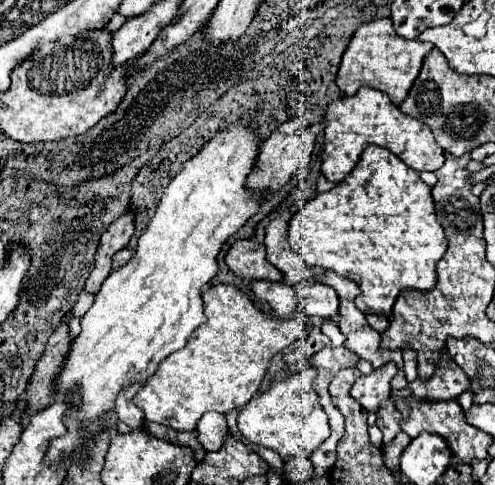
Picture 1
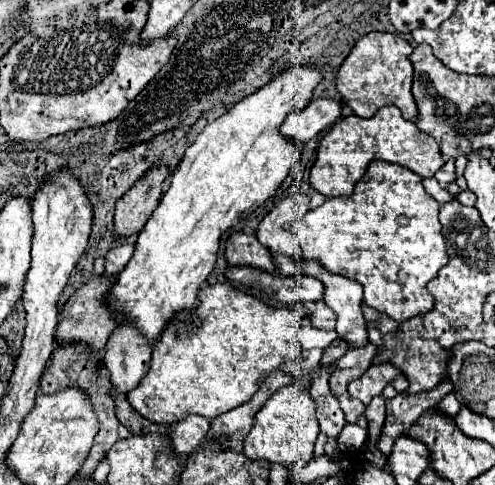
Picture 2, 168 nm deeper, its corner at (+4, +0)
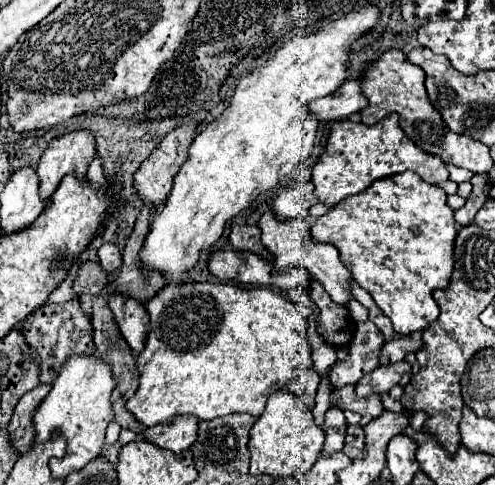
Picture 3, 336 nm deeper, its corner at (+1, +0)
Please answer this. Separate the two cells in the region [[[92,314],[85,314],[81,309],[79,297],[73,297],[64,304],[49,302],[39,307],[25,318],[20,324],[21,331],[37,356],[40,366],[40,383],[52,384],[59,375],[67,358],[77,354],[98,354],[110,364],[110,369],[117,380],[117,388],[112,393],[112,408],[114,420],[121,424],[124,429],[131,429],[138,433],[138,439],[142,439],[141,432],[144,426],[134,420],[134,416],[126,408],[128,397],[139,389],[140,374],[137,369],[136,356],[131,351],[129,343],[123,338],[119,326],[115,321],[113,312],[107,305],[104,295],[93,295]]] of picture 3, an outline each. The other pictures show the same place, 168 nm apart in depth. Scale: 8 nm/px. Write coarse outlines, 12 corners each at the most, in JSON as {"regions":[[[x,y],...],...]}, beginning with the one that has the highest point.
{"regions":[[[93,295],[95,353],[117,380],[114,420],[138,433],[144,426],[126,408],[139,389],[136,356],[104,295]],[[79,297],[49,302],[20,324],[52,384],[67,358],[94,354]]]}

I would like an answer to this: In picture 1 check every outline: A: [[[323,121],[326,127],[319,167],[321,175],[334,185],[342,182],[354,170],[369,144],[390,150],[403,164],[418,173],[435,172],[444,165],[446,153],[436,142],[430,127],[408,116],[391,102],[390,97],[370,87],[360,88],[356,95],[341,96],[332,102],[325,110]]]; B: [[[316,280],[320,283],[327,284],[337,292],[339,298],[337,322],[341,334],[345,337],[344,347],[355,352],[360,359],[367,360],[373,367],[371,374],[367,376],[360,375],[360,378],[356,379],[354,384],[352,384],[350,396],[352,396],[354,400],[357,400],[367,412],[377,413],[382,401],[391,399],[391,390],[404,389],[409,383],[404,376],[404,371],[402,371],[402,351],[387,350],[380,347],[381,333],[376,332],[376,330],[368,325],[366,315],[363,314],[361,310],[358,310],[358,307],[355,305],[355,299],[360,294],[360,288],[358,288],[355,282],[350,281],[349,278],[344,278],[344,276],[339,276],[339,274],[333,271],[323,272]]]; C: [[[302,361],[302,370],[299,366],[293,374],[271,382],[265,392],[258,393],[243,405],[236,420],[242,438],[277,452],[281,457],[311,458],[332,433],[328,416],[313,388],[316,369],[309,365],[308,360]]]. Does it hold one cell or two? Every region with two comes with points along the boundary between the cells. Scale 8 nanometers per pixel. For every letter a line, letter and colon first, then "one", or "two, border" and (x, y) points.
A: one
B: two, border (373, 369), (388, 361), (393, 361), (396, 364), (398, 370), (391, 378), (391, 389)
C: one

